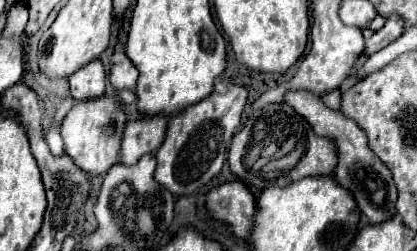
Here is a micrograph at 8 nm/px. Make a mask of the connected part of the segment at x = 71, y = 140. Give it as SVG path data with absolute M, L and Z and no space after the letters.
M105 95L101 99L93 99L87 103L75 103L61 125L65 153L75 161L77 167L87 171L89 177L103 177L119 161L123 127L125 115L115 97Z

